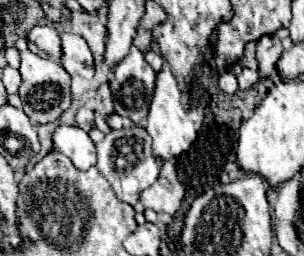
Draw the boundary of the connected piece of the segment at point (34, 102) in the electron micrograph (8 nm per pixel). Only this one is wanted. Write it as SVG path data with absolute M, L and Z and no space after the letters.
M30 50L22 52L20 56L22 56L20 98L22 98L22 108L24 108L26 116L34 124L46 124L46 122L58 120L70 108L70 74L64 70L62 64L58 64L50 58L40 58L40 56L32 54Z

